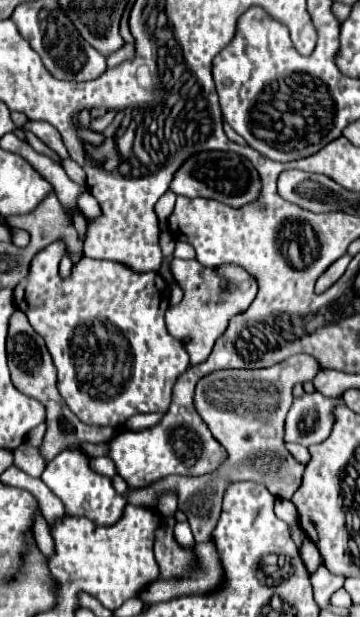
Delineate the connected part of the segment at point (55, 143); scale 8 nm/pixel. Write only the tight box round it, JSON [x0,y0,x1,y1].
[24,122,68,158]

